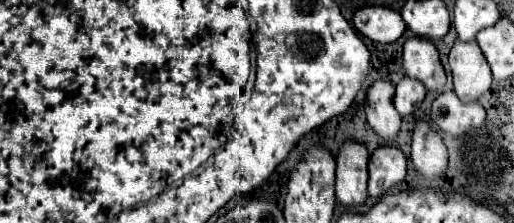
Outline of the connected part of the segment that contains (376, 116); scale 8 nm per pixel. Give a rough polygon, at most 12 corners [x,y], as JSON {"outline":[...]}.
{"outline":[[373,82],[365,100],[367,122],[387,144],[399,134],[395,86]]}

